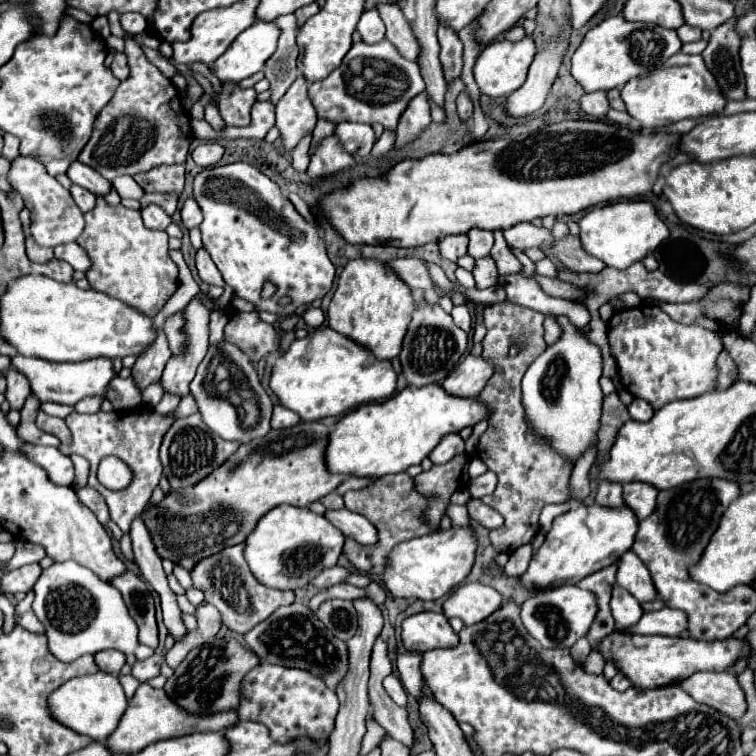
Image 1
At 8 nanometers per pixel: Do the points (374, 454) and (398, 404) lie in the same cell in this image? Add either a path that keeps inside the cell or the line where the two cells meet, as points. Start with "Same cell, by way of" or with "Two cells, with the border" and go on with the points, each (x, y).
Same cell, by way of (389, 430)

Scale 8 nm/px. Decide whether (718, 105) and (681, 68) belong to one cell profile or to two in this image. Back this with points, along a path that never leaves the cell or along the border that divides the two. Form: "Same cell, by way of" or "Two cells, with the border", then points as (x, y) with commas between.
Same cell, by way of (689, 91), (692, 77)

